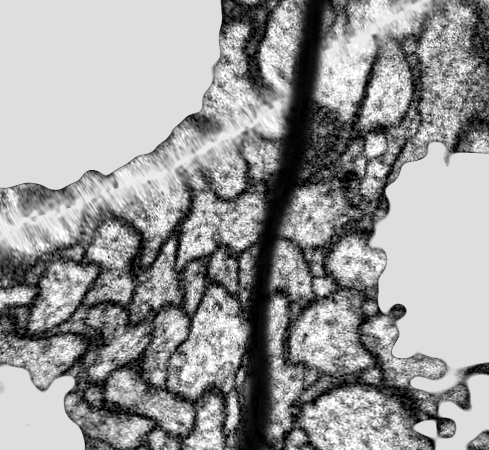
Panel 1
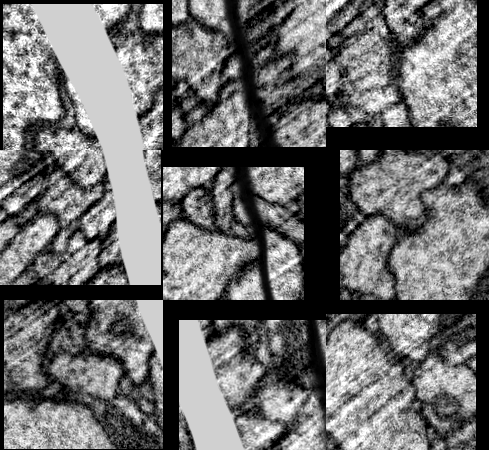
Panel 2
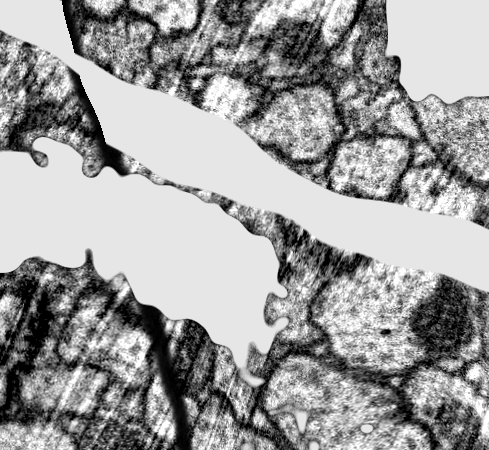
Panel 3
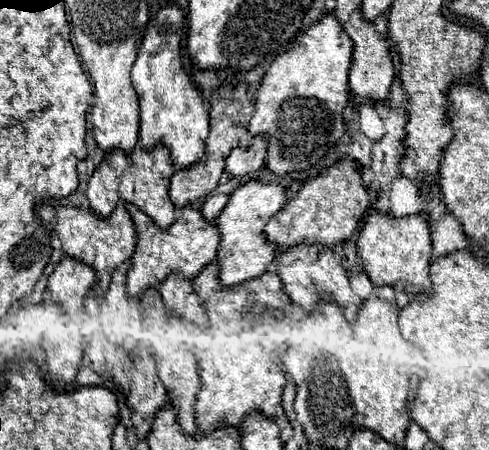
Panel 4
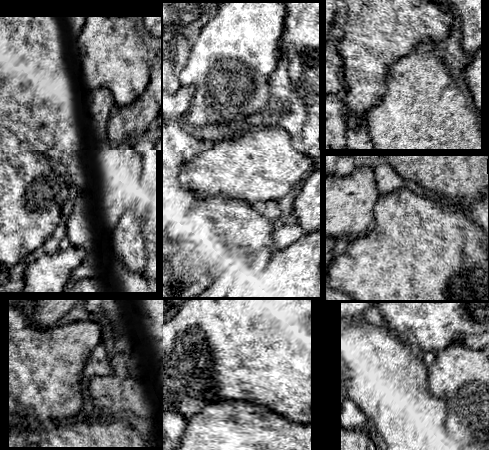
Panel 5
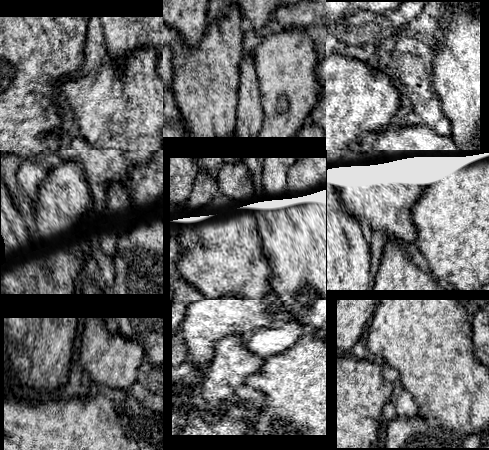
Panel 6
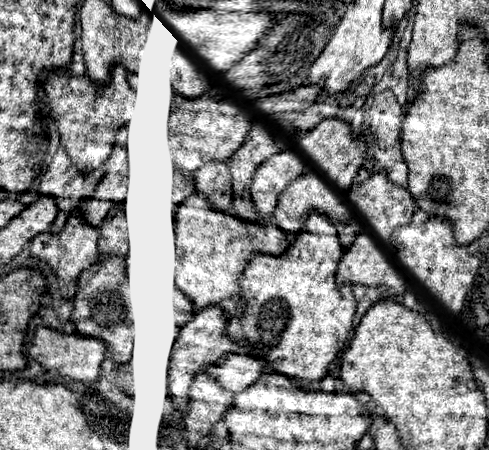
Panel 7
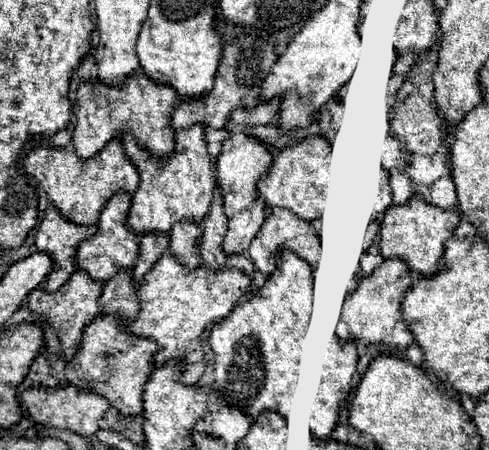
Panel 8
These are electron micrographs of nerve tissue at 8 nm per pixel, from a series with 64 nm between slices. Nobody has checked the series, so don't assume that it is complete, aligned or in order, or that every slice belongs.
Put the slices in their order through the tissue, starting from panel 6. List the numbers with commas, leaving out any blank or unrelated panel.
6, 7, 2, 8, 3, 5, 4, 1

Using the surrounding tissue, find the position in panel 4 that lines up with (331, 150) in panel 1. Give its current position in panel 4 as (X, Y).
(331, 141)

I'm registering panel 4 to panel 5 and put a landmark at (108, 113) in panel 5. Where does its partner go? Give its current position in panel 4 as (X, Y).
(170, 166)

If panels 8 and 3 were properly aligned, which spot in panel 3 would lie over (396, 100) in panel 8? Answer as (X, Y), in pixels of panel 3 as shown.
(362, 33)

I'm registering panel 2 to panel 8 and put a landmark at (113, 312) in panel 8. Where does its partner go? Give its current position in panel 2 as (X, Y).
(109, 273)

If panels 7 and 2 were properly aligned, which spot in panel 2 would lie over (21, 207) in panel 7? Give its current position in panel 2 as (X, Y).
(25, 222)

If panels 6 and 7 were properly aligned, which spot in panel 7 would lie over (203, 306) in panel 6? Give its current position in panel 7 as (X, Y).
(195, 328)

